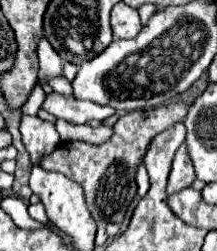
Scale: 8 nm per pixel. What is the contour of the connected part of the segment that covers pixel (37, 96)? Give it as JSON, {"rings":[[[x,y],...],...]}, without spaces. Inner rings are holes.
{"rings":[[[36,84],[33,88],[27,102],[23,105],[21,111],[26,115],[37,115],[42,103],[46,98],[46,94],[43,91],[40,84]]]}

